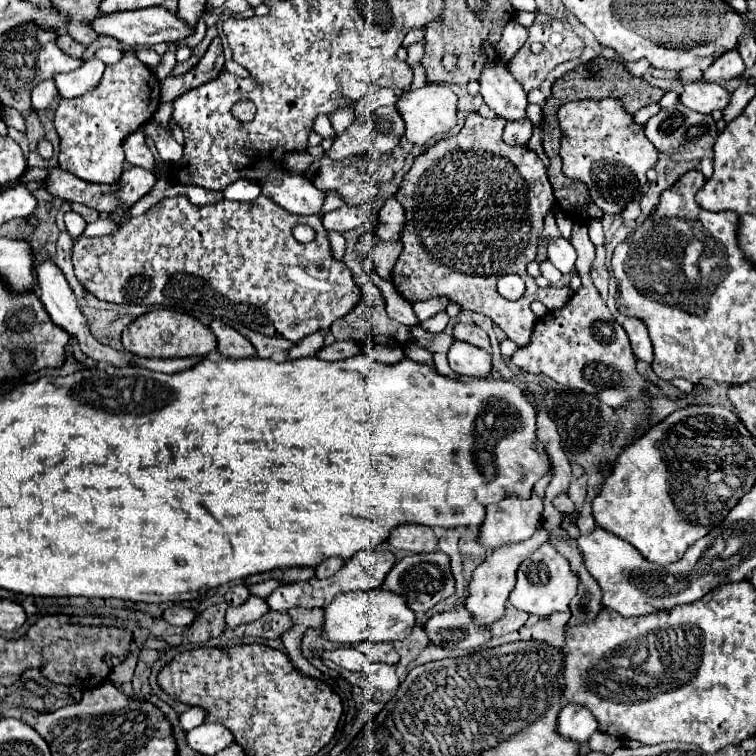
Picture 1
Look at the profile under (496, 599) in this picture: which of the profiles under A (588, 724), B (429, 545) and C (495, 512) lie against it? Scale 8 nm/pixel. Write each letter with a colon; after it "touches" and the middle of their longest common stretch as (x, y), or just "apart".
A: apart
B: apart
C: touches (515, 541)

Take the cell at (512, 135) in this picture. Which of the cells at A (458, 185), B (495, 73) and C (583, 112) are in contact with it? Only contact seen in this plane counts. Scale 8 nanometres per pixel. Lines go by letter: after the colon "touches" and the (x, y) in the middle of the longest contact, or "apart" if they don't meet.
A: touches (506, 142)
B: touches (516, 119)
C: apart

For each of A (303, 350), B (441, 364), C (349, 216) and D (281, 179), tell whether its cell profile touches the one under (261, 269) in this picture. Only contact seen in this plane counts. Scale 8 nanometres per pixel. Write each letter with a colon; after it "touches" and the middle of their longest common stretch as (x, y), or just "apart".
A: touches (309, 334)
B: apart
C: touches (323, 225)
D: touches (285, 209)

